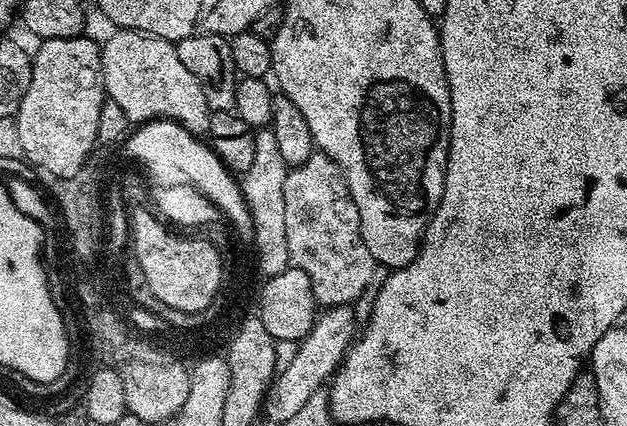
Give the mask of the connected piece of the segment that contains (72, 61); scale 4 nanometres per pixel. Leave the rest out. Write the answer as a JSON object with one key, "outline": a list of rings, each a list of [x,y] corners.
{"outline":[[[88,36],[43,40],[37,45],[38,49],[33,49],[32,82],[28,82],[28,94],[24,94],[24,102],[20,102],[16,121],[25,159],[30,159],[42,172],[78,168],[88,147],[88,138],[93,138],[100,120],[100,106],[108,99],[102,86],[102,50],[99,41],[89,40]]]}

